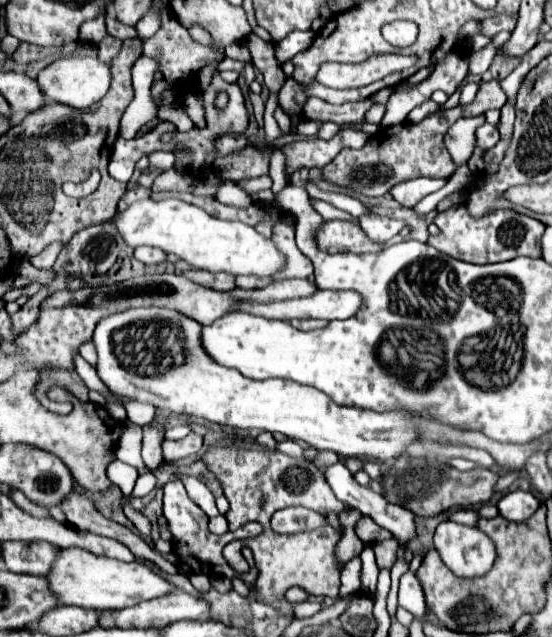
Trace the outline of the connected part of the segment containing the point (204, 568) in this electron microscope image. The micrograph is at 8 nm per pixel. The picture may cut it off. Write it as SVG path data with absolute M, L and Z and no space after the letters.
M174 480L174 482L168 482L164 486L164 516L170 524L170 530L172 530L172 542L174 542L174 552L178 556L180 562L188 564L192 568L192 572L202 572L202 574L208 574L208 576L226 576L226 578L246 578L248 582L252 582L254 578L254 564L250 566L250 574L236 574L236 570L224 560L222 556L222 548L232 542L232 540L254 538L258 534L262 534L262 526L258 522L249 522L244 526L238 528L234 534L222 534L222 536L216 536L216 534L208 534L208 516L206 512L196 506L192 502L192 498L188 496L184 484L180 480Z

